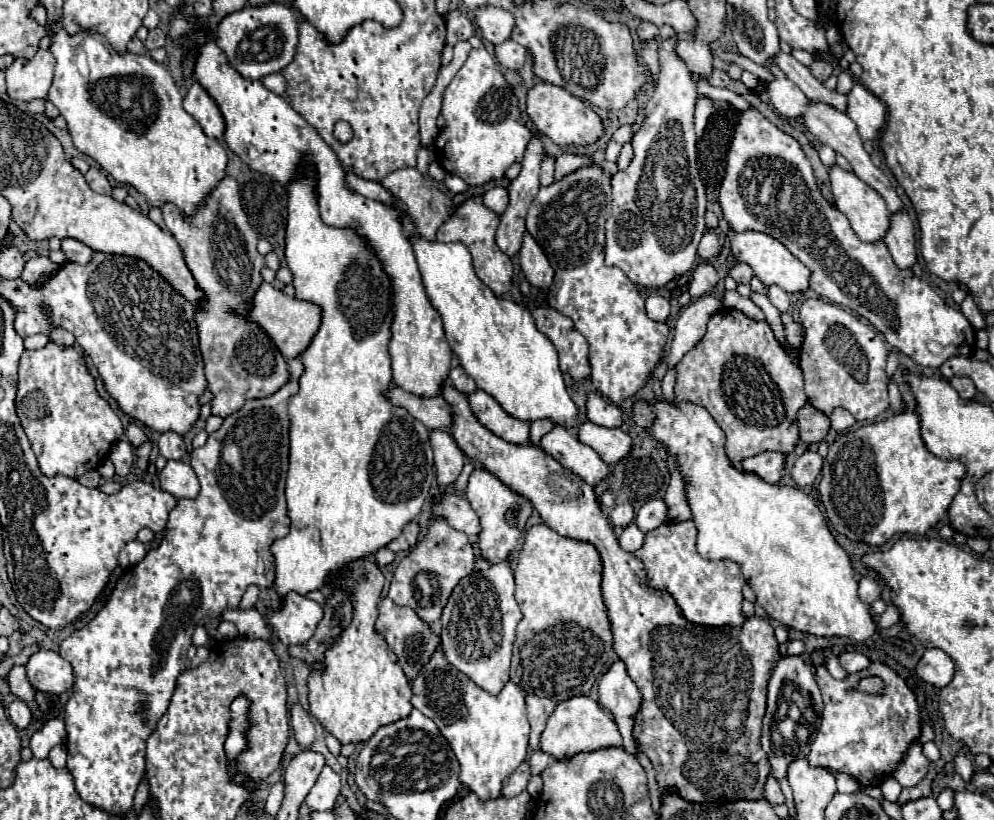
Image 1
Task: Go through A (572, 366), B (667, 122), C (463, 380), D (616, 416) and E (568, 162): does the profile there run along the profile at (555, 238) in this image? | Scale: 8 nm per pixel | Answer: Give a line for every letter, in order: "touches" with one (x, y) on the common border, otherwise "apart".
A: touches (579, 333)
B: touches (604, 238)
C: apart
D: touches (607, 399)
E: touches (573, 171)

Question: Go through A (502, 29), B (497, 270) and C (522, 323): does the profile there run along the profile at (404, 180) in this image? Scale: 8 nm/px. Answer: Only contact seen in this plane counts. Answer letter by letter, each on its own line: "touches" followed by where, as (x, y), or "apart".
A: apart
B: touches (443, 222)
C: touches (426, 239)

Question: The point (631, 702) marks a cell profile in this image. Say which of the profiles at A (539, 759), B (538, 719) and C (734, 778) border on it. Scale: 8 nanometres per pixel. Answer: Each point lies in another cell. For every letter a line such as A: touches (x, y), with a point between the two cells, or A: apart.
A: apart
B: apart
C: touches (641, 697)

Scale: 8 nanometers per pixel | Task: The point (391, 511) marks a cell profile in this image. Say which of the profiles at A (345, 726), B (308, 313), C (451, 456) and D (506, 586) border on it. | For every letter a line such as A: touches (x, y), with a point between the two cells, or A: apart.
A: touches (346, 568)
B: touches (321, 320)
C: touches (432, 458)
D: apart

